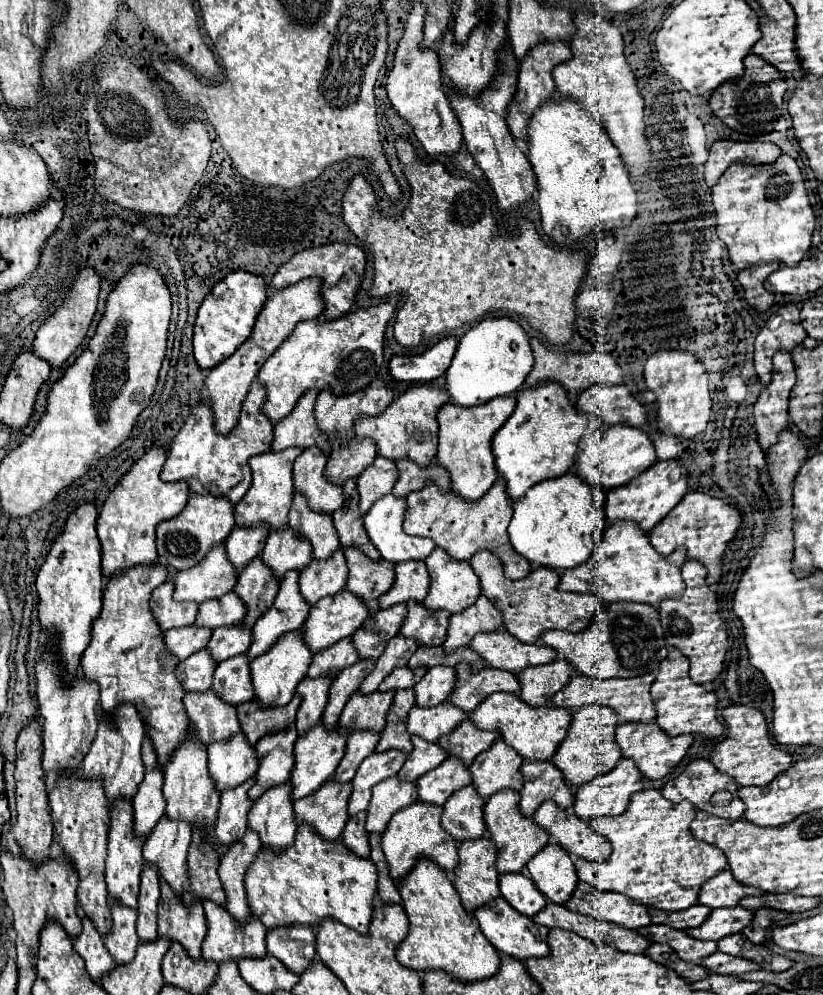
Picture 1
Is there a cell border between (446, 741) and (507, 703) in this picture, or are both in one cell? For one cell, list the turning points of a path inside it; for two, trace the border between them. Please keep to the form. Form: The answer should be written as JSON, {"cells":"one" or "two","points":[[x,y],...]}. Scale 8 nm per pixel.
{"cells":"two","points":[[469,716],[472,719],[472,722],[474,722],[474,724],[478,728],[484,730],[498,731],[500,736]]}

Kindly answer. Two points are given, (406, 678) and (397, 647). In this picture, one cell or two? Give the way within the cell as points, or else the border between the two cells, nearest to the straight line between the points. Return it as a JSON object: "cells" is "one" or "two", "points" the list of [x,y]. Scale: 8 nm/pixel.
{"cells":"two","points":[[379,690],[380,684],[396,668],[407,667]]}

